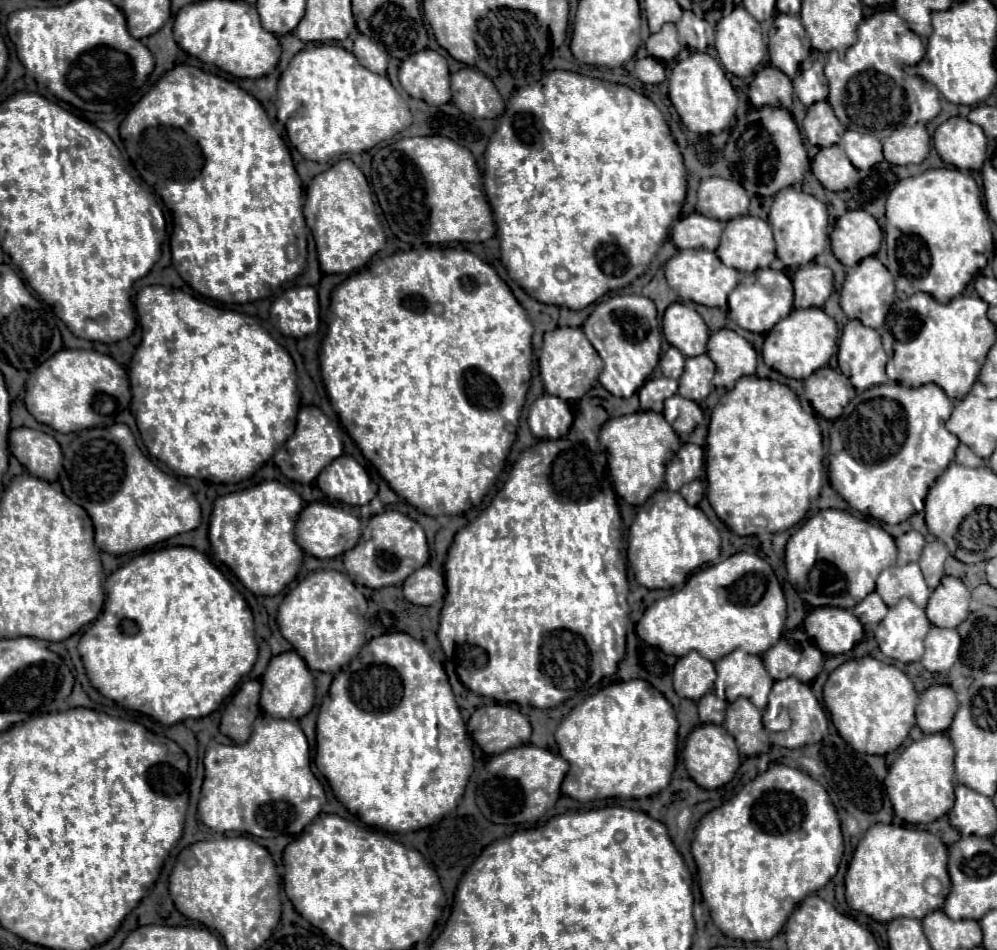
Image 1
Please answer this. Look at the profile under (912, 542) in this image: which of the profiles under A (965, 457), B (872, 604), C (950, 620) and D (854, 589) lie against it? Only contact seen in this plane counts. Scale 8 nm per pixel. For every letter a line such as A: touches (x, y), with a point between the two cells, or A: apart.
A: apart
B: apart
C: apart
D: touches (896, 553)

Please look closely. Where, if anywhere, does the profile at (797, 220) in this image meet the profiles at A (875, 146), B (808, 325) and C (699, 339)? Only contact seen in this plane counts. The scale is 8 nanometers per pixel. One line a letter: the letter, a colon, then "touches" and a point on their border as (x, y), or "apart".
A: apart
B: apart
C: apart

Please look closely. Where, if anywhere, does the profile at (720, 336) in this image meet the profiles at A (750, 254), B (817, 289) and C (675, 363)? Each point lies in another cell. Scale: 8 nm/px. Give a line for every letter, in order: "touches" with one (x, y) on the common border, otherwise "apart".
A: apart
B: apart
C: apart

